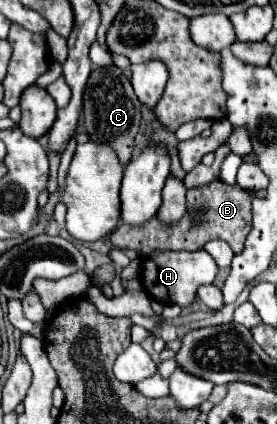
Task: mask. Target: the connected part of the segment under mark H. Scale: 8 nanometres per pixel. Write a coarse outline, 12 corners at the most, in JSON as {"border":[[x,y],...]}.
{"border":[[205,250],[155,252],[141,282],[151,298],[187,306],[217,264]]}

